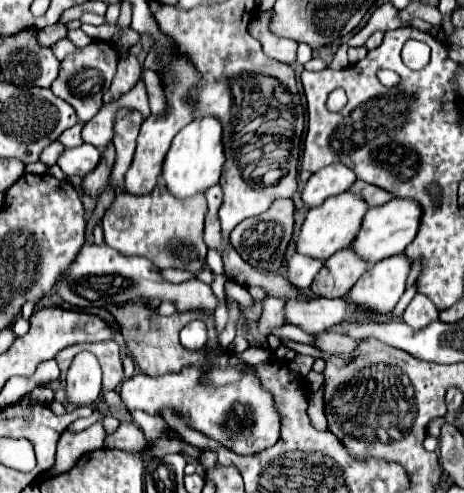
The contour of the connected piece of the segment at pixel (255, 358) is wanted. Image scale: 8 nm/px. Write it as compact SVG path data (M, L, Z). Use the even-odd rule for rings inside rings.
M248 347L244 353L238 353L238 357L250 365L260 365L260 363L272 359L272 351L264 349L264 347Z

